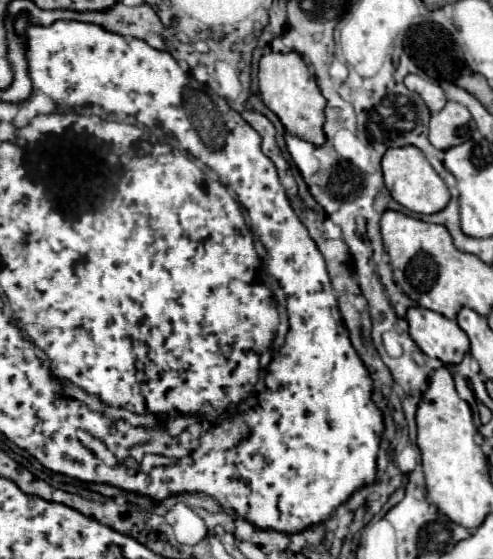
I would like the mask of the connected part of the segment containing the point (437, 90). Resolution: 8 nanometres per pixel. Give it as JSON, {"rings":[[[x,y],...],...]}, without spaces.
{"rings":[[[408,74],[404,78],[404,84],[408,90],[416,92],[422,96],[422,100],[426,102],[426,106],[432,110],[432,112],[438,112],[442,110],[442,106],[446,104],[446,96],[444,96],[444,90],[438,86],[438,84],[432,84],[416,74]]]}

